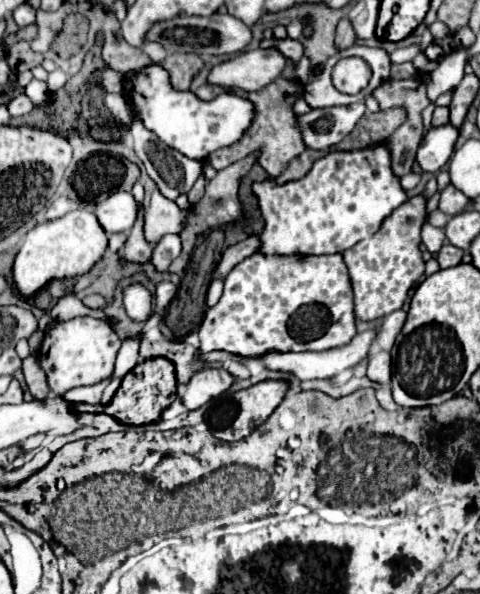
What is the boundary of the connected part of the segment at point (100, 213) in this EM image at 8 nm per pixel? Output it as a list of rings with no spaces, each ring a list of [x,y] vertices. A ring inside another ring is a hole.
[[[122,190],[112,192],[108,198],[96,202],[94,206],[94,214],[100,226],[104,228],[104,232],[108,234],[130,230],[136,220],[136,212],[138,212],[136,200],[132,198],[130,192],[122,192]]]

